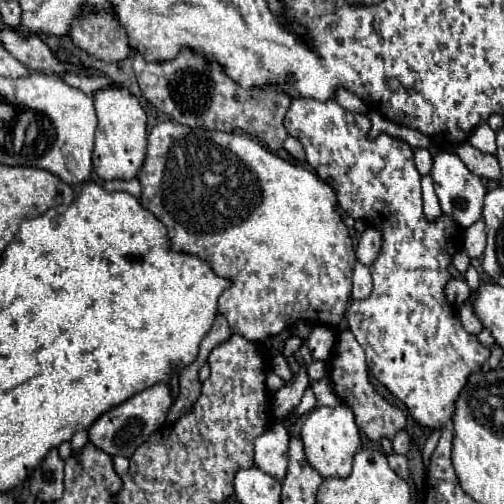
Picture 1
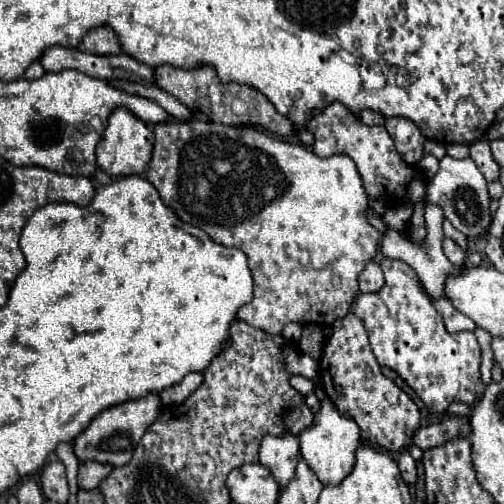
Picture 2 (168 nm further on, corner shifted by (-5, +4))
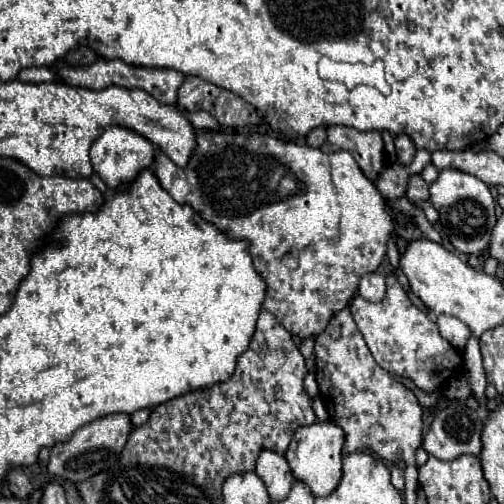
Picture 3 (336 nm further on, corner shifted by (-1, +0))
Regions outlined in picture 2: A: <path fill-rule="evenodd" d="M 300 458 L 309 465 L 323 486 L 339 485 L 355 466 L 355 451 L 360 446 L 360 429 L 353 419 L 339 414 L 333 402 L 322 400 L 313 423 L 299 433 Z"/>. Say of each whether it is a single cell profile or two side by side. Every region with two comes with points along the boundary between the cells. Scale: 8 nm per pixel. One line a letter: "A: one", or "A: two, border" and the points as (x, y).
A: one

